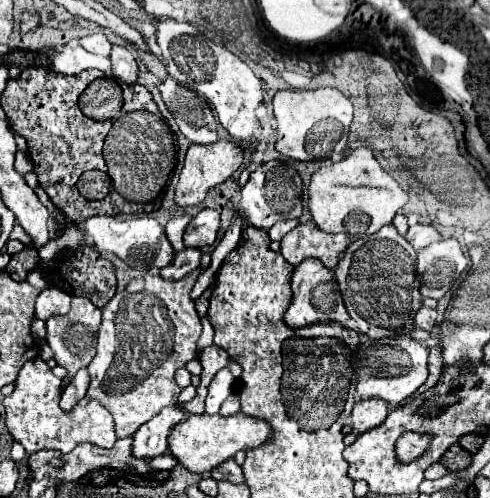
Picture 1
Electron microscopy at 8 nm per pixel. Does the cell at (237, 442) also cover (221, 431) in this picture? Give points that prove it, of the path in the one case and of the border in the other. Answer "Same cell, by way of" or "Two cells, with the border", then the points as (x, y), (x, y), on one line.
Same cell, by way of (239, 440)

